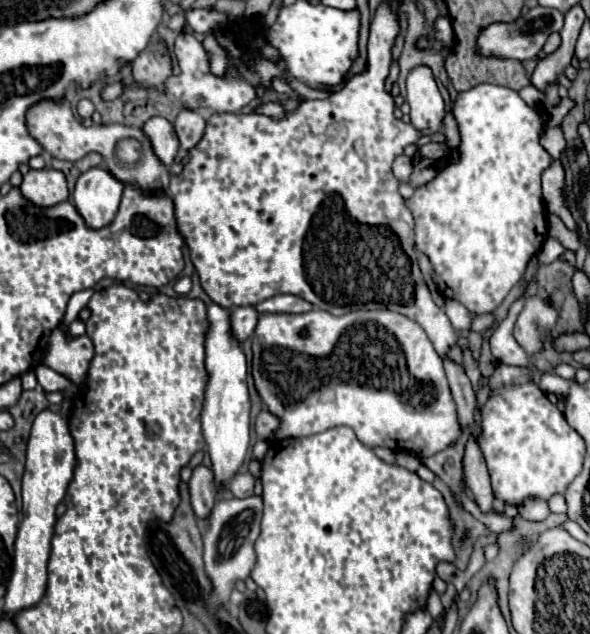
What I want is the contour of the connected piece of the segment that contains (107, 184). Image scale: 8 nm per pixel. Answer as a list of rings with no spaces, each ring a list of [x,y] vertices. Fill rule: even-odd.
[[[90,168],[78,178],[74,202],[84,222],[88,222],[88,228],[100,230],[100,226],[112,222],[120,204],[122,188],[124,184],[102,168]]]

